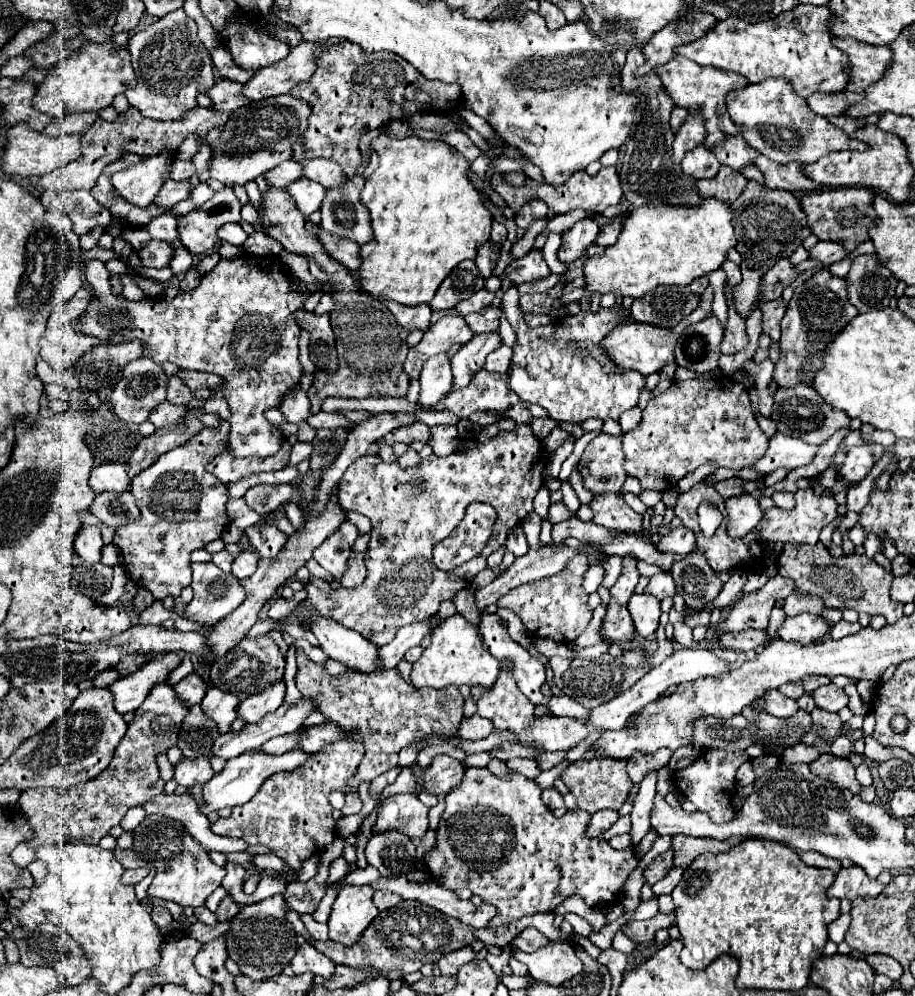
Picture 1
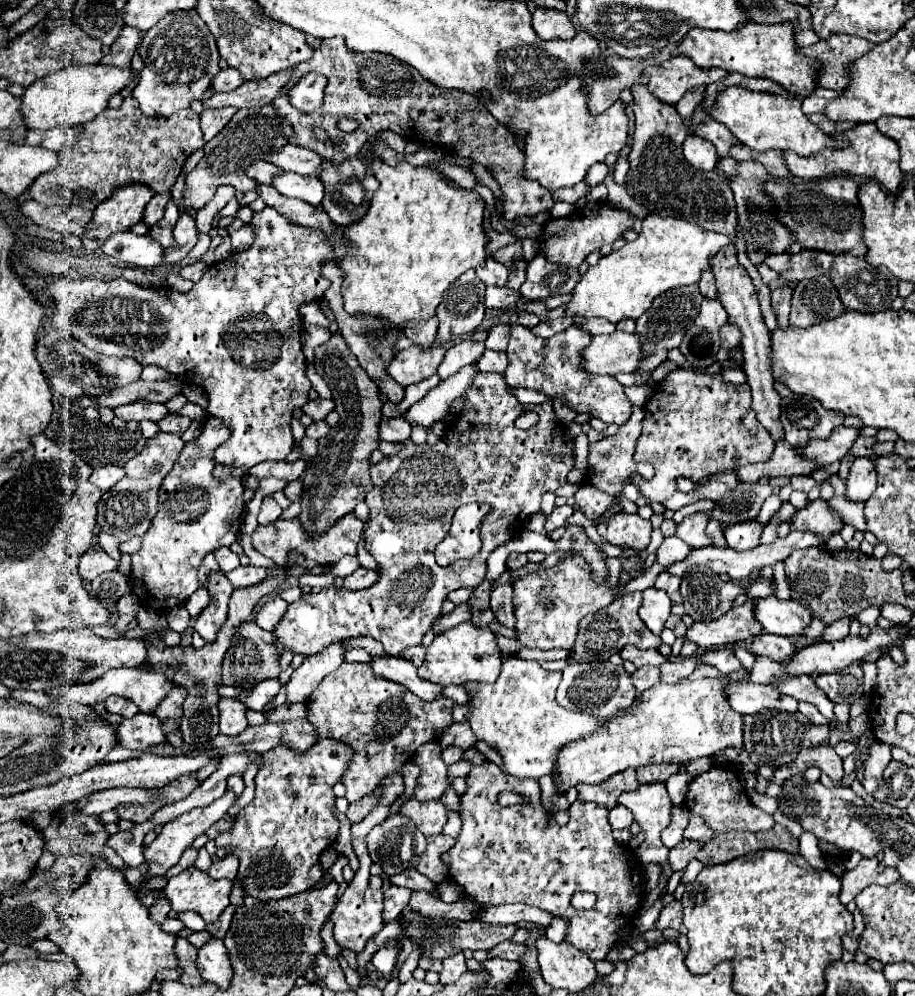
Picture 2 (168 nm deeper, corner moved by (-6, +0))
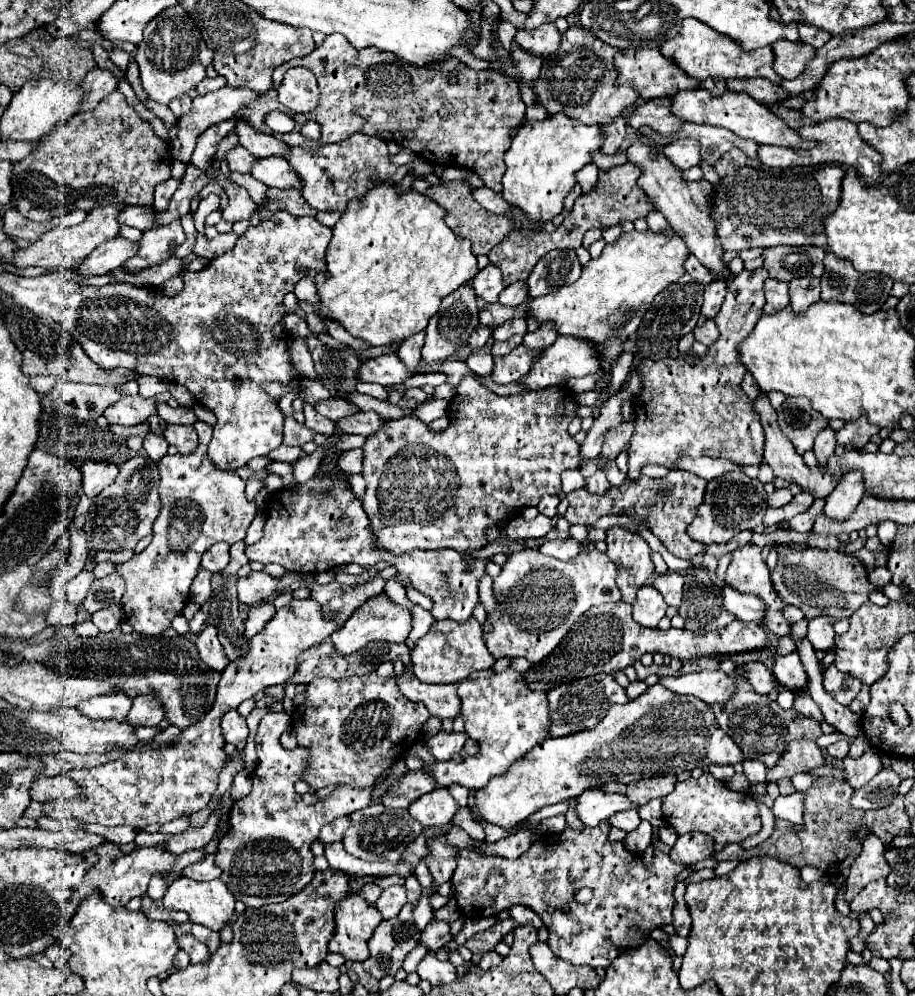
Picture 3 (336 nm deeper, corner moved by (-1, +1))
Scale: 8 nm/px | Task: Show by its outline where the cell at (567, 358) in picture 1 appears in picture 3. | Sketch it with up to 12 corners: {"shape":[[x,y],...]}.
{"shape":[[516,346],[494,358],[496,384],[520,382],[542,350]]}

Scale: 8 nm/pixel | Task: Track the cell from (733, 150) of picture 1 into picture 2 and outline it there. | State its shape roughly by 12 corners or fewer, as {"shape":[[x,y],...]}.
{"shape":[[705,119],[693,135],[711,141],[719,157],[739,143],[725,125]]}

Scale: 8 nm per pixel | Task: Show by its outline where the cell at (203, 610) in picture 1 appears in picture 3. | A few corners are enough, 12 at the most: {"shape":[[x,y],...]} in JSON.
{"shape":[[204,626],[196,648],[200,658],[222,672],[224,652],[218,642],[218,630]]}

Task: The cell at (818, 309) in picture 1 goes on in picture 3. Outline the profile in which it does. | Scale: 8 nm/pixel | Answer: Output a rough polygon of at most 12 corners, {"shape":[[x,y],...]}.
{"shape":[[820,278],[790,282],[790,306],[796,314],[820,300]]}

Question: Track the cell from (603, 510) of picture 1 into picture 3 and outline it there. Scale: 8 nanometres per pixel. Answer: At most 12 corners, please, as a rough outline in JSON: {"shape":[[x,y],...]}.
{"shape":[[622,526],[606,530],[622,600],[654,572],[650,548]]}

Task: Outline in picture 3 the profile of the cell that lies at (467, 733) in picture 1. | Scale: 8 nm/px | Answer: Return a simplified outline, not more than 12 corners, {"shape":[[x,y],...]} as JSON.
{"shape":[[444,732],[428,738],[436,760],[460,754],[468,736]]}

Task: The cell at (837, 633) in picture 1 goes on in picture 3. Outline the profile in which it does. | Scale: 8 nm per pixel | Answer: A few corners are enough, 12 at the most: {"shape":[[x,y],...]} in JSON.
{"shape":[[834,618],[808,622],[808,640],[814,650],[834,648]]}

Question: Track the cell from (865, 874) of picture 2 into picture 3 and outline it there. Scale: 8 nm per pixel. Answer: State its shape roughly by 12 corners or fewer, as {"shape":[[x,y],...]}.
{"shape":[[868,836],[846,878],[846,902],[868,882],[888,878],[886,846]]}

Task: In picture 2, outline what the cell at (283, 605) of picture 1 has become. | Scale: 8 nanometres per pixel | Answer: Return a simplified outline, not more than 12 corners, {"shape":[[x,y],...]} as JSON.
{"shape":[[281,597],[267,601],[255,615],[255,623],[265,631],[285,613]]}

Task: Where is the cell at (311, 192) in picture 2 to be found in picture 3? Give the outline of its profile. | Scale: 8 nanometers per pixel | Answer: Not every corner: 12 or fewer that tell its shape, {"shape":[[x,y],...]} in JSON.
{"shape":[[262,158],[252,176],[270,188],[302,192],[286,158]]}

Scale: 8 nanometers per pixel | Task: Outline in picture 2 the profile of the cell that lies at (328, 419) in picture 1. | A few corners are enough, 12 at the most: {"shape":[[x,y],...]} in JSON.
{"shape":[[315,421],[305,429],[305,437],[321,439],[327,435],[327,423]]}

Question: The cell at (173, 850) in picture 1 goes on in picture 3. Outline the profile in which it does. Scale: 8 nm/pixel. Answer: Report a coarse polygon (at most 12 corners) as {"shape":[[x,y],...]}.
{"shape":[[178,878],[166,908],[220,930],[234,920],[236,898],[222,880]]}

